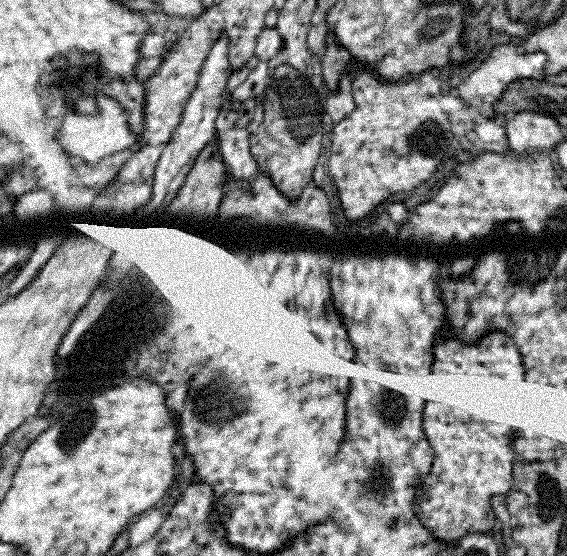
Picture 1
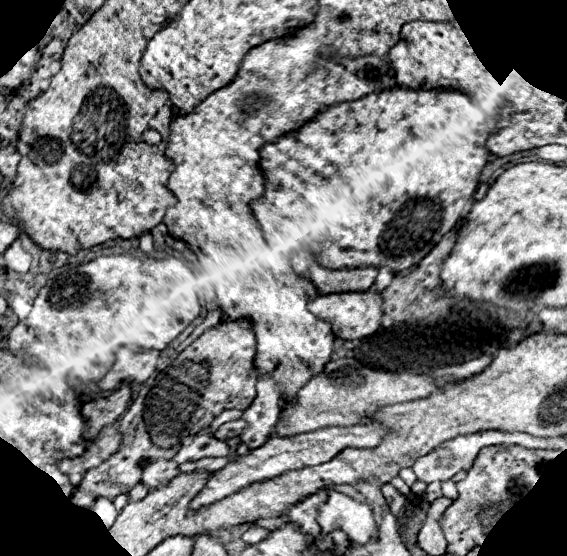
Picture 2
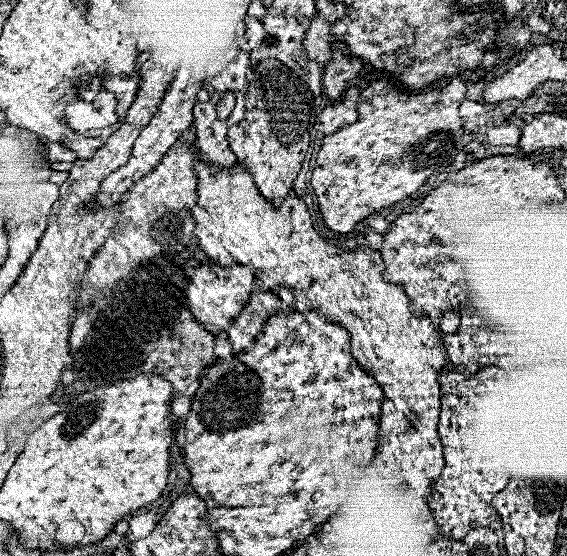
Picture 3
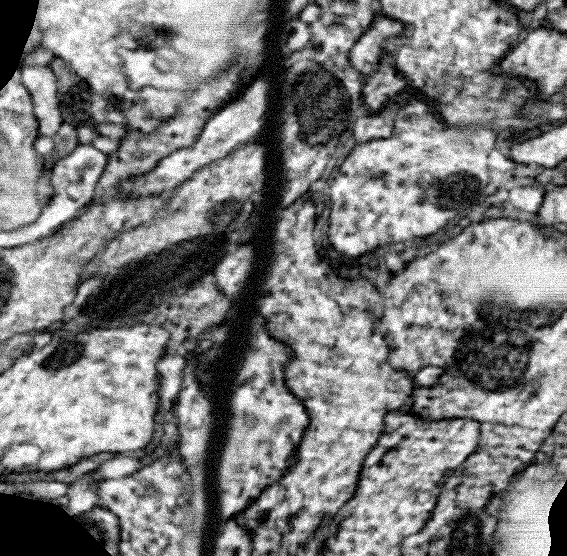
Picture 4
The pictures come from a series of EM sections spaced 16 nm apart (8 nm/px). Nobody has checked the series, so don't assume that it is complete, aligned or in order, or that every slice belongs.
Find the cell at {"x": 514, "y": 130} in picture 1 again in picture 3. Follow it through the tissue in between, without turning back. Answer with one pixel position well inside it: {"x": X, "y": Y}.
{"x": 549, "y": 130}

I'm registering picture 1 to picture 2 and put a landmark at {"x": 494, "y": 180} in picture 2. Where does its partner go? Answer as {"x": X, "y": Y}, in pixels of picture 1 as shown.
{"x": 175, "y": 463}

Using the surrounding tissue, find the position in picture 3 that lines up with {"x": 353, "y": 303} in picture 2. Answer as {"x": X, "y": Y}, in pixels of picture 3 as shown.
{"x": 227, "y": 307}

